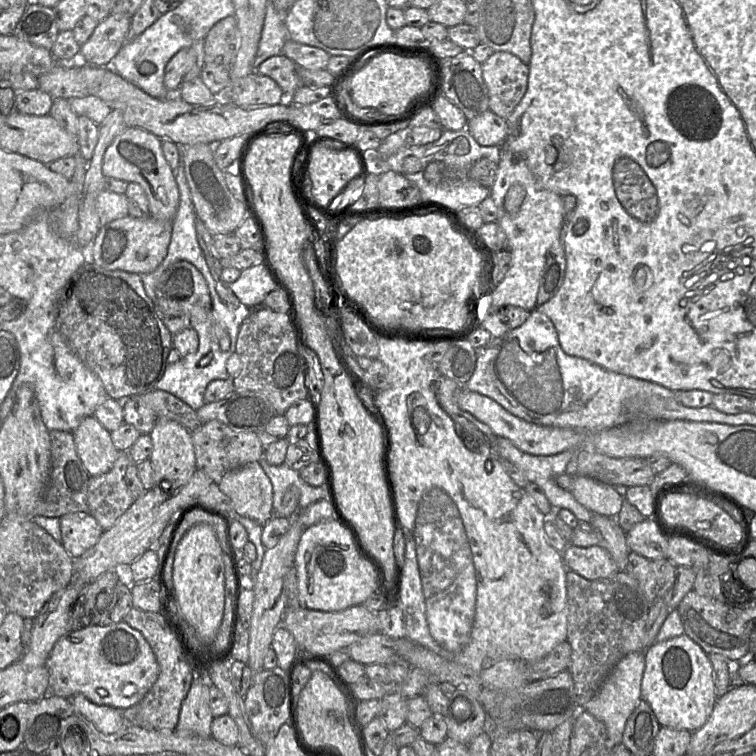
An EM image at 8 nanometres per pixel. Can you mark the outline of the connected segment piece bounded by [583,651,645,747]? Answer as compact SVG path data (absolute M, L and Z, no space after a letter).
M636 651L622 658L607 676L595 696L583 707L604 723L607 729L607 745L614 747L622 744L626 722L642 701L641 683L645 670L645 651Z

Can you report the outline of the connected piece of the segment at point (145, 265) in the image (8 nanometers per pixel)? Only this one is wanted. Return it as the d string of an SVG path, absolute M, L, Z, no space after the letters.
M127 215L104 224L88 250L89 259L107 270L136 274L155 271L166 257L172 235L172 222L152 216L141 218Z

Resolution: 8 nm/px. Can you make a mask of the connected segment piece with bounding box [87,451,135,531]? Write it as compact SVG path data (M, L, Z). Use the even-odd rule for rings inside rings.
M119 451L113 467L105 474L90 477L87 500L89 514L104 531L110 529L135 502L124 477L131 459L126 451Z

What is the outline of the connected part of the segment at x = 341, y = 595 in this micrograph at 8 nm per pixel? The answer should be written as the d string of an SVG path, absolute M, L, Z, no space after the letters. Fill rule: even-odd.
M334 519L304 530L295 554L294 566L303 608L336 612L362 605L374 597L374 568L358 555L349 532Z

